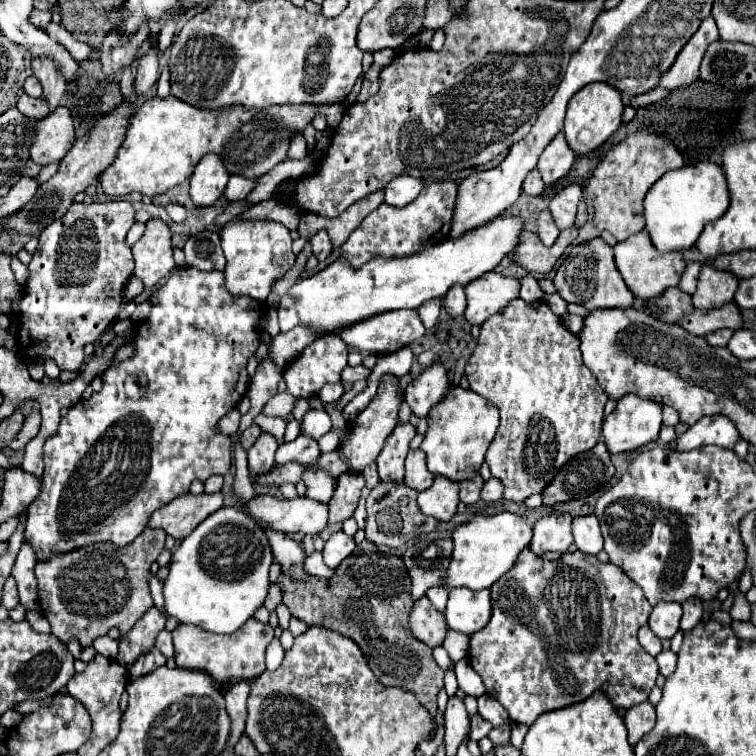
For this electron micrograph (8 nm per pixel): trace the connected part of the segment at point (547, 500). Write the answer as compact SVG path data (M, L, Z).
M598 442L592 450L572 458L542 492L544 504L554 506L574 498L586 498L602 490L614 476L610 452L604 442Z

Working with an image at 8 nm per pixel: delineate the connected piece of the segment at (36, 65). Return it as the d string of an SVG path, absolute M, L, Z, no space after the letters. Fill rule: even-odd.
M32 58L32 72L44 88L44 96L50 110L60 106L66 92L66 80L64 74L60 74L56 62L52 62L52 58Z

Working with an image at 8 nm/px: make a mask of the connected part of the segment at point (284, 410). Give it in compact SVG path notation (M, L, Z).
M278 392L278 394L264 406L262 414L286 418L286 416L290 416L290 412L294 410L294 402L296 402L296 398L292 398L292 394L288 394L288 392Z

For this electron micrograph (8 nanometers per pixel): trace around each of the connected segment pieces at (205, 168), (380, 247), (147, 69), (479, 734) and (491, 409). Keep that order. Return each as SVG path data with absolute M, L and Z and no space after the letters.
M206 154L192 178L190 178L190 198L194 200L194 204L198 206L212 206L224 192L226 184L228 184L228 170L224 170L224 164L220 162L220 158L216 158L216 154Z
M452 180L426 184L418 198L404 208L392 208L380 204L374 212L370 212L364 222L352 232L352 236L342 244L340 256L348 260L354 268L362 266L374 256L408 256L426 246L434 246L444 242L450 236L450 222L456 202L458 184Z
M156 44L150 46L150 50L138 60L138 74L134 80L134 92L142 94L150 86L156 84L158 80L158 54L156 54Z
M480 714L472 716L472 724L470 724L470 738L472 740L482 740L484 736L488 736L490 730L492 730L492 724L488 720L484 720Z
M454 386L442 402L428 414L428 430L420 444L426 454L426 466L434 476L444 476L452 482L474 478L484 462L484 454L498 430L498 410L492 402L472 390Z

